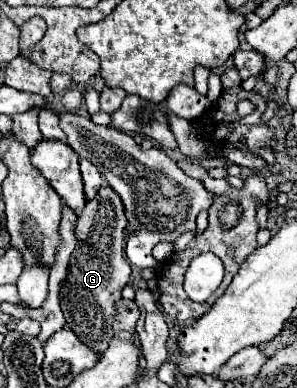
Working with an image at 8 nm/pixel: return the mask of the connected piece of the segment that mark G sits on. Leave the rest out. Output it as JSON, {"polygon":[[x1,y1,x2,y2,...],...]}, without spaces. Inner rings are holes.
{"polygon":[[101,187,97,197,87,201,83,213,77,219,77,239,79,241,77,241,77,247,69,261,69,275,61,283,61,309,63,309,67,323,71,325,73,333,99,355,107,349,107,345,113,337,111,321,113,321,113,313,115,313,115,301,121,297,121,289,127,285,127,281,131,277,131,263,123,251,125,249,125,227,127,227,127,219,125,219,123,203,119,199,119,195,115,191,111,191,111,187]]}

